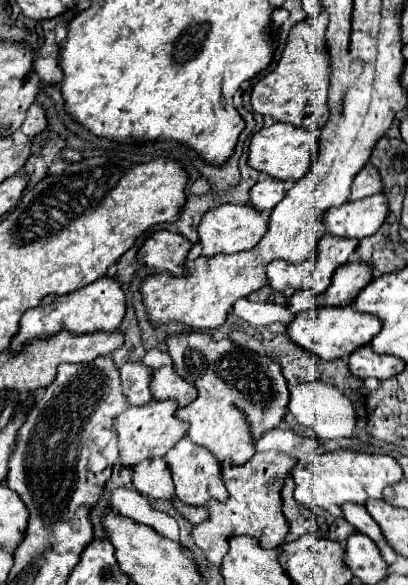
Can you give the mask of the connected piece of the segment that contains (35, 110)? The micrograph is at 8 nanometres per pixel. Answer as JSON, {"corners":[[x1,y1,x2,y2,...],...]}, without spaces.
{"corners":[[38,102,38,104,32,104,32,108,28,110,28,116,26,116,26,120,24,120,24,124,22,124,22,132,26,134,26,136,38,136,40,132,44,132,44,128,48,126,48,120,46,120,46,112,44,112,44,108,42,108,42,104]]}

